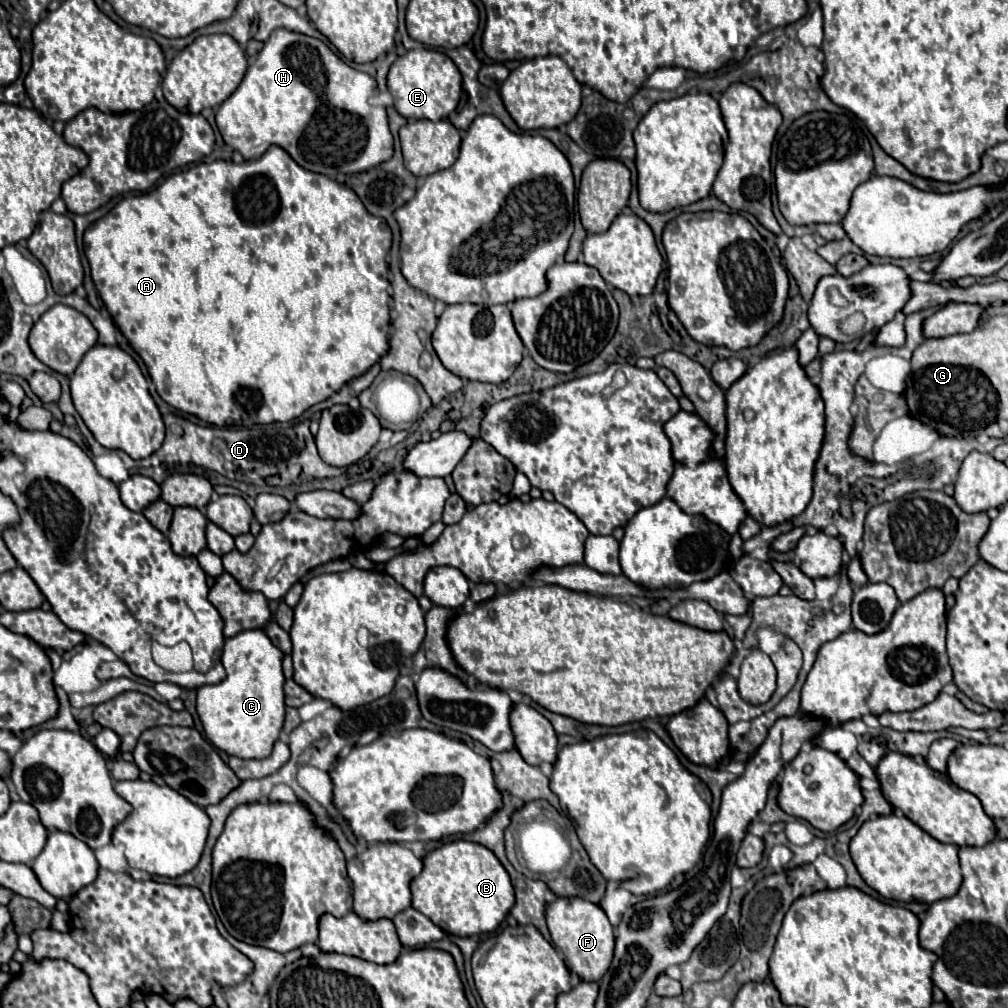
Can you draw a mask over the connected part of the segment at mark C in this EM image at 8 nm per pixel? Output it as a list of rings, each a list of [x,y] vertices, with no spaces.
[[[244,630],[224,642],[222,664],[226,678],[218,684],[198,688],[196,712],[204,726],[206,738],[228,756],[266,758],[284,724],[284,674],[282,652],[270,642],[264,630]]]

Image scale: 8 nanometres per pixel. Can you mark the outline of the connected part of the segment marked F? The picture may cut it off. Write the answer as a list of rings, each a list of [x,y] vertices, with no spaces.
[[[558,898],[546,910],[548,930],[552,934],[554,946],[564,954],[570,972],[578,974],[584,982],[598,982],[610,968],[614,956],[614,934],[604,910],[582,898]]]

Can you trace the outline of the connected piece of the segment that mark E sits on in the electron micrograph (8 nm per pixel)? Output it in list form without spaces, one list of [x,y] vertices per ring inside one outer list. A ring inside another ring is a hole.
[[[420,48],[408,50],[404,56],[396,58],[388,72],[388,88],[394,96],[394,108],[404,118],[428,118],[440,120],[458,106],[462,94],[462,76],[456,64],[442,52]]]

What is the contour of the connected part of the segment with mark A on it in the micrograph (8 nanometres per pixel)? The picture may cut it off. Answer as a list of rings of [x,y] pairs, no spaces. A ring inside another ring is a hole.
[[[270,146],[258,160],[242,164],[234,164],[232,160],[214,160],[210,164],[198,164],[190,170],[172,174],[152,192],[120,200],[114,210],[84,232],[84,254],[90,262],[94,286],[120,332],[144,360],[160,398],[176,410],[216,426],[252,426],[294,420],[310,406],[330,398],[330,394],[340,390],[352,378],[364,374],[386,354],[386,334],[390,328],[390,282],[386,280],[386,254],[390,244],[392,232],[388,224],[382,218],[368,214],[360,198],[348,186],[342,186],[324,174],[304,170],[280,146]],[[356,252],[376,252],[376,262],[366,256],[354,256]]]

